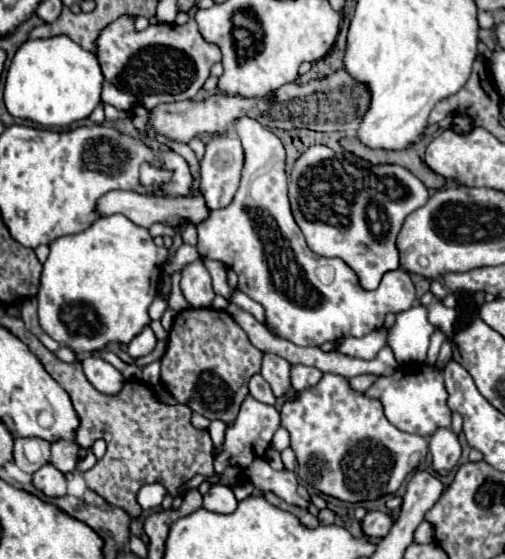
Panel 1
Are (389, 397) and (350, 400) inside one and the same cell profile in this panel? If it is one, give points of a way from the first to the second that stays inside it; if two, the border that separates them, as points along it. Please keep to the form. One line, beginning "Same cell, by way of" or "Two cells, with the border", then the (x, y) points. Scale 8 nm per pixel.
Two cells, with the border (364, 394), (367, 398), (380, 401), (384, 415), (394, 427), (406, 433), (413, 433), (428, 438)

